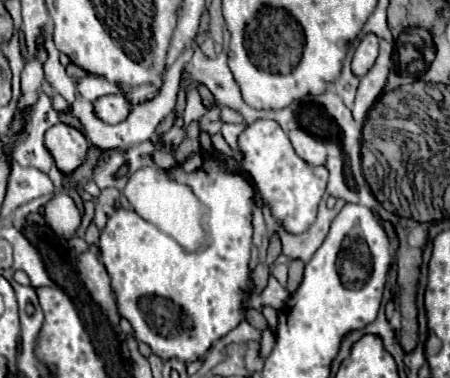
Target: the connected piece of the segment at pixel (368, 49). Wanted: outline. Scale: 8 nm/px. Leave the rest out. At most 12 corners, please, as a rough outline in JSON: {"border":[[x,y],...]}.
{"border":[[370,33],[352,57],[352,73],[362,77],[378,57],[378,37]]}

